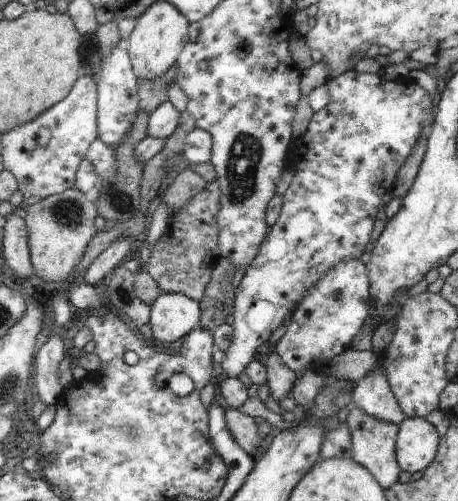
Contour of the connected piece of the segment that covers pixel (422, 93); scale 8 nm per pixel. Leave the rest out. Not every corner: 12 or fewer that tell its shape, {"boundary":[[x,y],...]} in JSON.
{"boundary":[[346,71],[236,289],[219,377],[359,259],[432,100]]}

